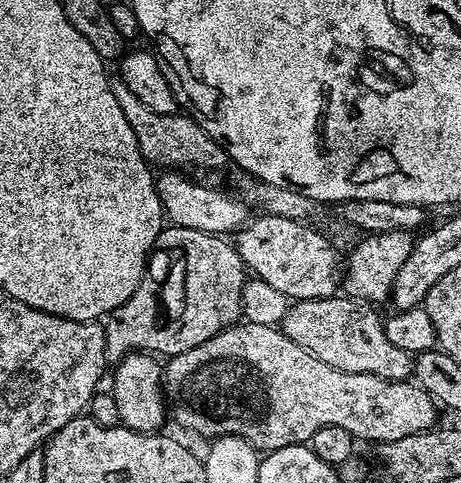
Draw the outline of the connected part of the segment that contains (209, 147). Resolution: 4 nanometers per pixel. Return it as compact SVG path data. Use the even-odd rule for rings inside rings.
M118 78L111 80L113 95L121 110L125 110L125 118L129 126L133 126L133 134L137 134L137 146L141 154L152 165L164 164L167 170L188 170L187 168L200 168L203 172L211 172L214 168L228 167L229 157L223 151L223 145L218 144L213 137L199 125L190 115L157 114L157 110L149 110L140 102L137 94L125 86L125 82Z

